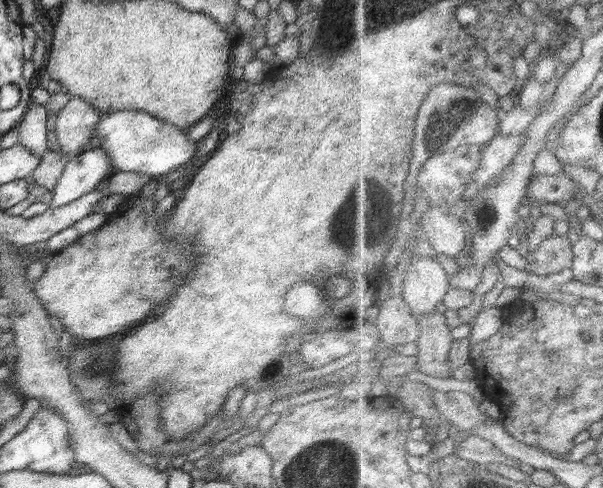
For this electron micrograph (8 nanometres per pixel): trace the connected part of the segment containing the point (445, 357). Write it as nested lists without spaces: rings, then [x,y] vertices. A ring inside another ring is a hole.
[[[431,312],[427,315],[418,315],[423,335],[417,345],[420,353],[420,371],[435,377],[455,377],[457,371],[449,366],[452,348],[456,341],[453,338],[453,329],[449,327],[447,315]]]

